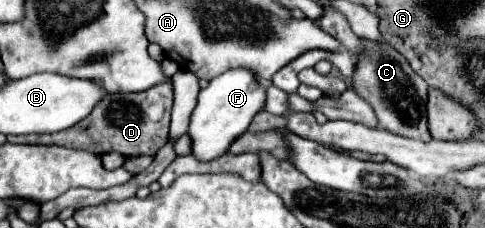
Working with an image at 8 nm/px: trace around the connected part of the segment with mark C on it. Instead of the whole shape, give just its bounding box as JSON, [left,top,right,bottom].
[354,45,430,141]

